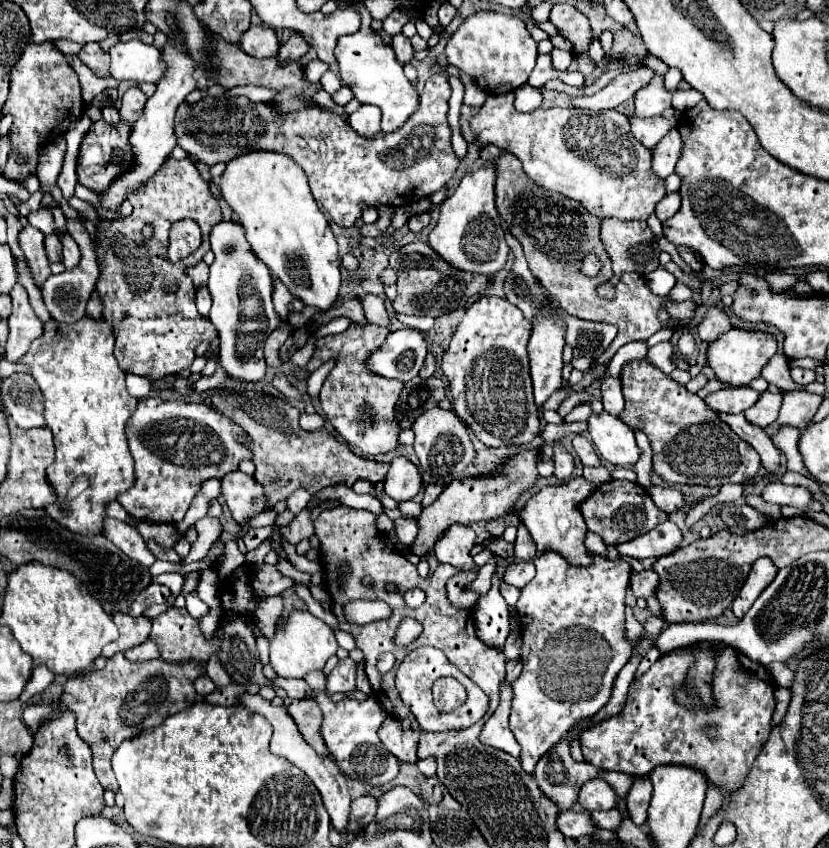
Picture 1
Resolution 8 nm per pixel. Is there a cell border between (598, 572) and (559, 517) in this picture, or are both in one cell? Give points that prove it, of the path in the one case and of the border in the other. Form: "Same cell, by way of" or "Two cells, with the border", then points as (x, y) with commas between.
Two cells, with the border (538, 556), (548, 552), (560, 553), (561, 557), (564, 557), (565, 561), (568, 562), (569, 565), (577, 567), (586, 567), (593, 564), (595, 555)

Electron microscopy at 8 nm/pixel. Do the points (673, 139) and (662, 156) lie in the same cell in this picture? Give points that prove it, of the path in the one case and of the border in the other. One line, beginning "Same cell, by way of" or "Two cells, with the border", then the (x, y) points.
Same cell, by way of (668, 146)

